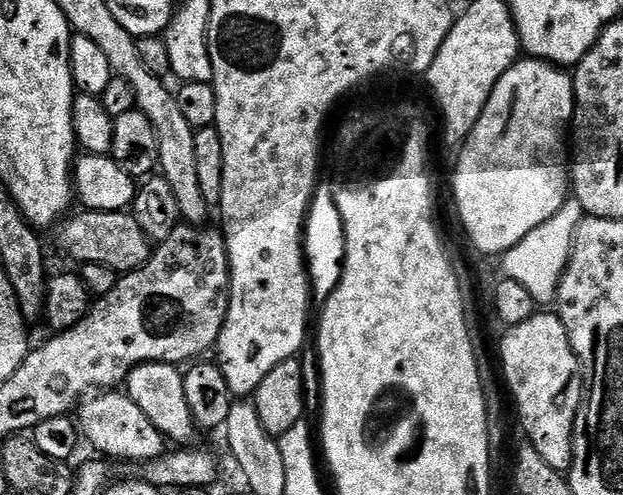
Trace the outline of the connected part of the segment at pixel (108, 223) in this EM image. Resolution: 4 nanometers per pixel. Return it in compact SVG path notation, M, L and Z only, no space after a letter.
M81 211L78 217L72 217L70 216L60 226L60 229L62 228L61 245L75 260L86 261L89 265L106 265L109 269L121 269L120 271L140 269L149 261L151 238L145 234L143 227L137 222L132 212Z

